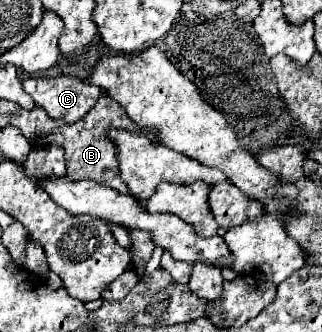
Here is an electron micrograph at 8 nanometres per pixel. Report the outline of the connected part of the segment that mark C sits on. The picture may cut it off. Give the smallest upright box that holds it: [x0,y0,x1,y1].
[24,76,102,124]

